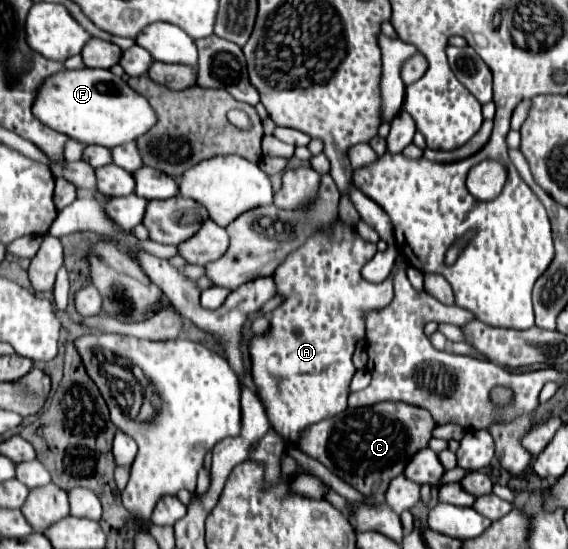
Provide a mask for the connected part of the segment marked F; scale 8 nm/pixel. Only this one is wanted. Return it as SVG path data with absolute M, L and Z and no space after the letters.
M78 69L62 71L44 81L40 95L36 97L36 107L32 113L48 127L70 135L84 145L116 147L136 141L148 133L156 123L156 111L150 107L148 99L136 93L122 77L116 77L108 69Z

